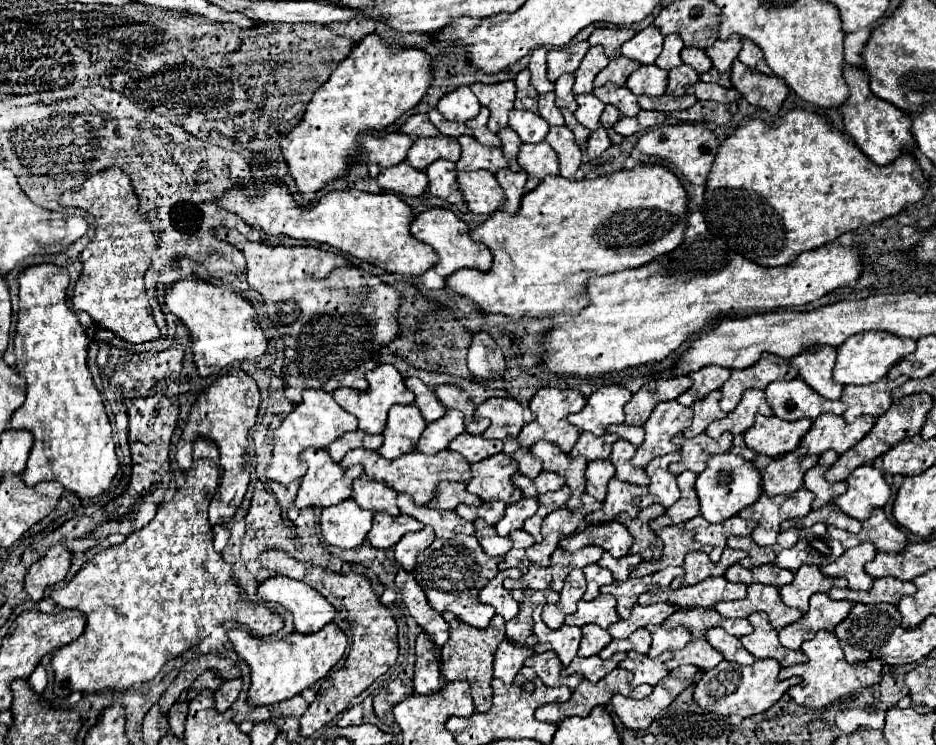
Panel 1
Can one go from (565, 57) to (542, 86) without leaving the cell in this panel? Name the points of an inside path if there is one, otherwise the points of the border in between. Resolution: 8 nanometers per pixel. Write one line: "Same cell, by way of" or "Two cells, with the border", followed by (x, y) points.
Two cells, with the border (549, 49), (547, 56), (547, 76), (548, 79), (554, 83)

